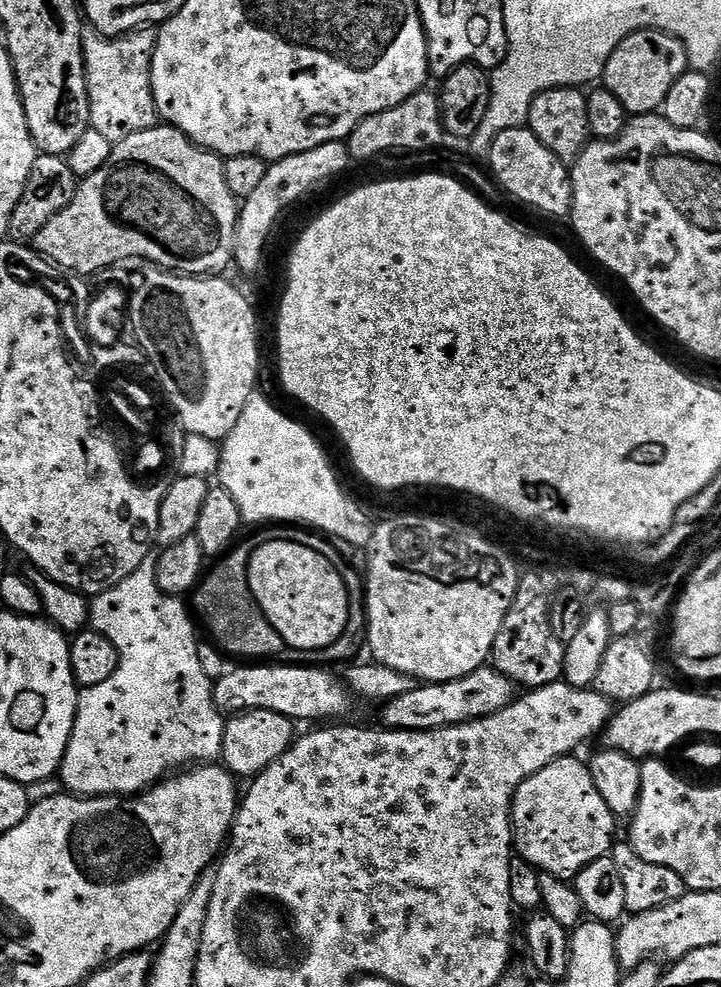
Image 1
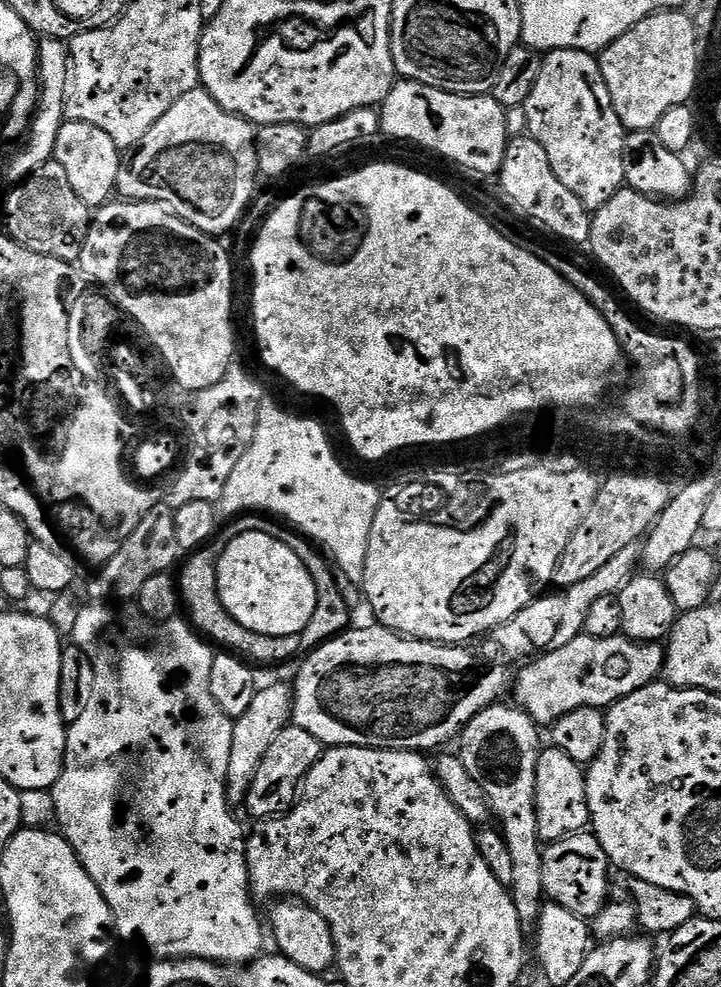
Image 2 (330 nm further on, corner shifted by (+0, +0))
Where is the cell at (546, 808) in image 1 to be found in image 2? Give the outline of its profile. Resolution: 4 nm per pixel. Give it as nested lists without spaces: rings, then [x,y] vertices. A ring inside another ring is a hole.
[[[554,746],[543,749],[538,758],[536,775],[536,813],[541,841],[564,840],[589,827],[592,815],[586,802],[585,769],[570,754]]]

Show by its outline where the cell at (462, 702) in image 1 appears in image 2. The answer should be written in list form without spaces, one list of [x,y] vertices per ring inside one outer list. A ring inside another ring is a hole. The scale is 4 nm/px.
[[[581,634],[574,642],[566,642],[562,650],[543,653],[515,673],[515,703],[541,726],[556,724],[570,710],[607,710],[626,698],[626,694],[634,694],[634,690],[653,683],[663,673],[665,655],[665,645],[660,642],[630,640],[623,634],[614,638]]]

